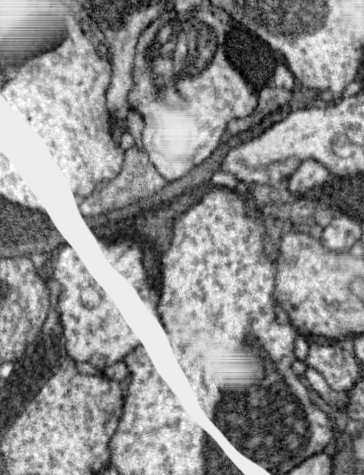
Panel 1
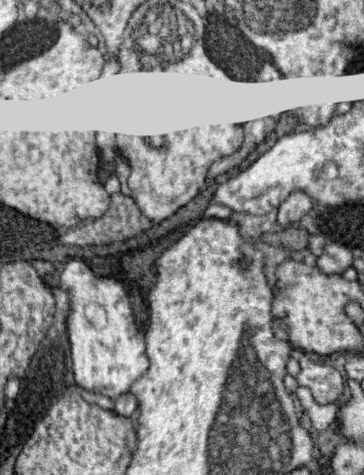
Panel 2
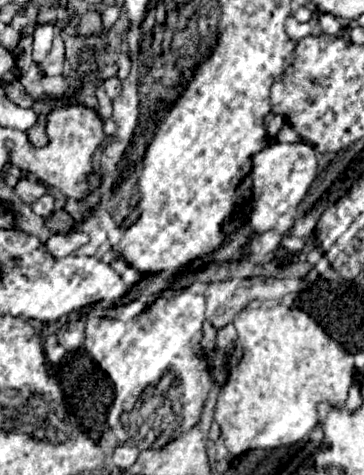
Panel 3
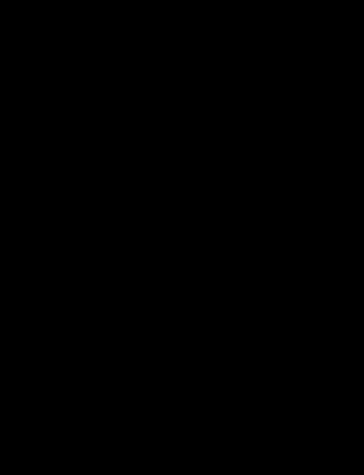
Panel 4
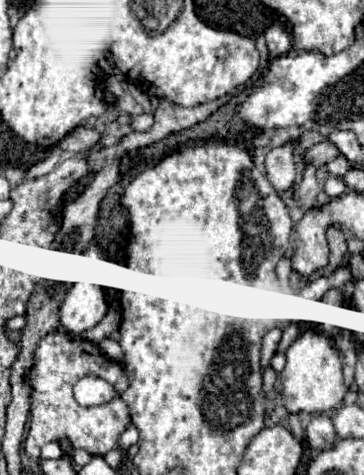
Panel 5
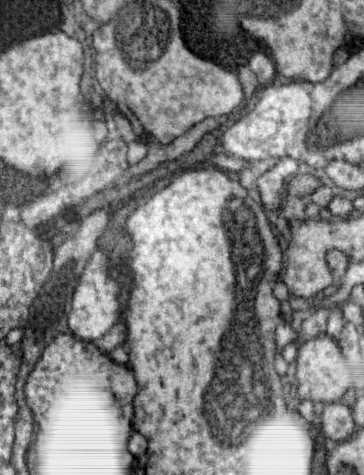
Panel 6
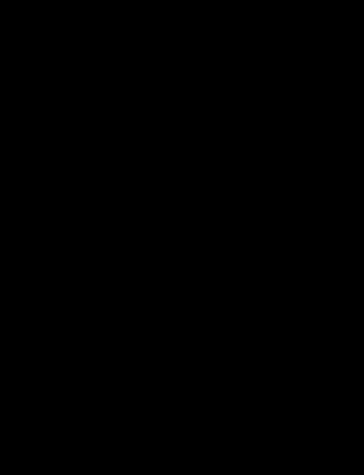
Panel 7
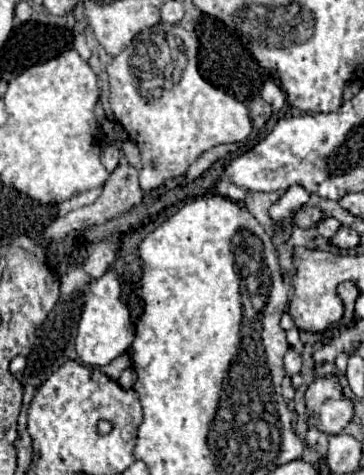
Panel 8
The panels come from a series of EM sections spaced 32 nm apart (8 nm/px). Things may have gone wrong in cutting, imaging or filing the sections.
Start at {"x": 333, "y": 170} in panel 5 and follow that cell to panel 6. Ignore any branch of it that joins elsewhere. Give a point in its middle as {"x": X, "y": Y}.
{"x": 322, "y": 197}

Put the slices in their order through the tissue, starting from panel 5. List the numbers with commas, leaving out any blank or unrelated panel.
5, 6, 8, 3, 2, 1

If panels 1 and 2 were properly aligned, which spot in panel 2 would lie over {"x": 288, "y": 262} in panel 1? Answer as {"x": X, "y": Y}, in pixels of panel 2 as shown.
{"x": 283, "y": 286}

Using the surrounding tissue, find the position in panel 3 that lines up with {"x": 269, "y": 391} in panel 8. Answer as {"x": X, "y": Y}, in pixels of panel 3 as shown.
{"x": 144, "y": 65}

